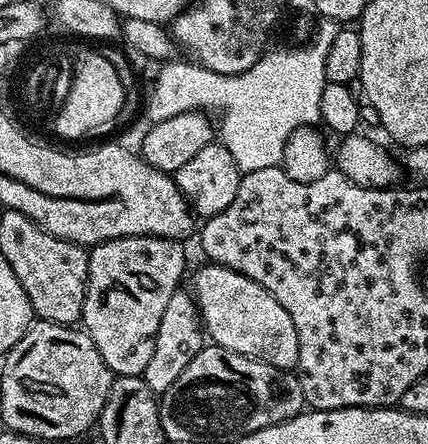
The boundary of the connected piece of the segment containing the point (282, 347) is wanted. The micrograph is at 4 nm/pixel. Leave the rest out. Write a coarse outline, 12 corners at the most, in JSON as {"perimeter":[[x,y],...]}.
{"perimeter":[[220,263],[190,287],[207,338],[292,371],[298,329],[258,281]]}

